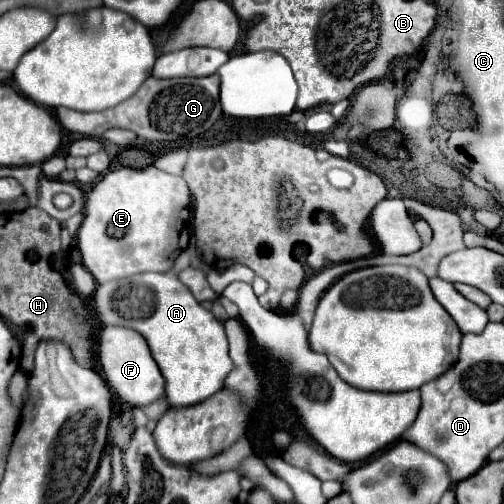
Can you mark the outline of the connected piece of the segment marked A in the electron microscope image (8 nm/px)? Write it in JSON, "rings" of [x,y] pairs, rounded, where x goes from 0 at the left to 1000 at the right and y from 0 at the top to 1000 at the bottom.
{"rings":[[[349,536],[333,540],[282,540],[242,556],[218,556],[194,563],[187,579],[187,619],[206,647],[246,647],[278,659],[310,714],[321,746],[329,750],[329,794],[333,806],[381,806],[381,798],[397,798],[397,790],[413,790],[413,782],[444,770],[444,750],[460,734],[464,718],[452,702],[452,675],[444,659],[444,643],[425,631],[417,615],[409,615],[381,579],[353,556]]]}

